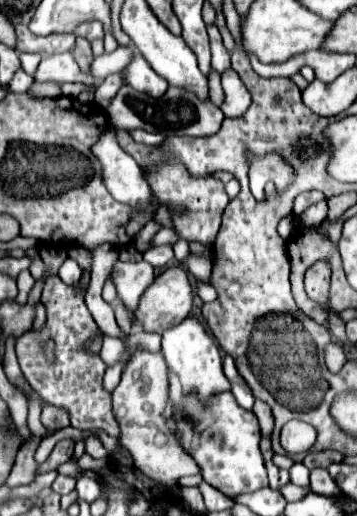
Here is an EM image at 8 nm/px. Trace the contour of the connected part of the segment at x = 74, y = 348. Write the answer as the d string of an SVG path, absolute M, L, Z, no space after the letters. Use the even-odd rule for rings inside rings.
M38 247L28 249L26 257L32 259L32 277L36 281L44 279L42 303L46 307L44 327L30 331L16 341L16 355L26 381L42 399L48 399L48 403L68 411L72 427L88 429L88 419L94 419L94 427L104 429L108 435L120 439L120 427L112 413L112 397L102 385L106 363L98 353L90 351L90 343L96 335L100 335L100 329L84 303L86 287L66 285L58 275L48 275ZM48 341L54 343L54 361L48 361L44 353L44 345Z

